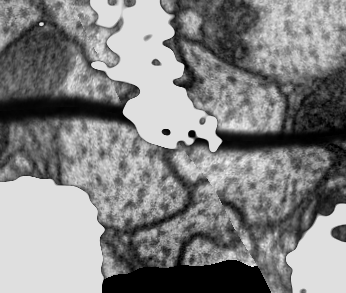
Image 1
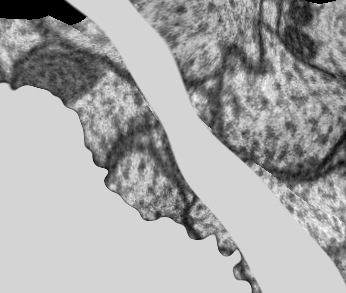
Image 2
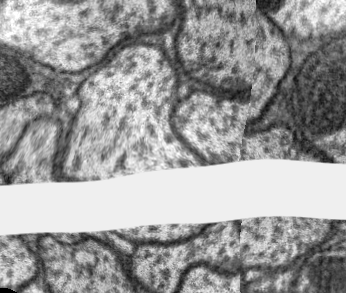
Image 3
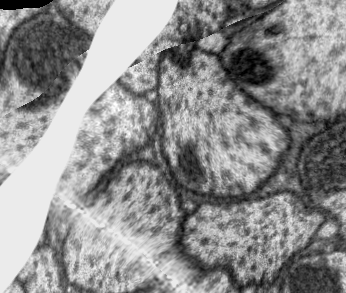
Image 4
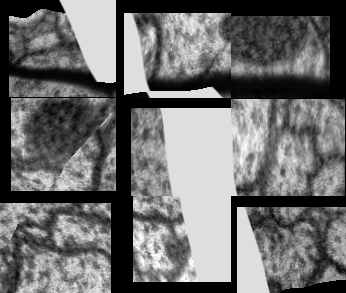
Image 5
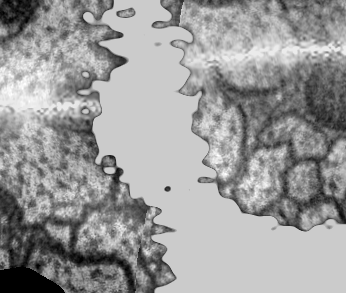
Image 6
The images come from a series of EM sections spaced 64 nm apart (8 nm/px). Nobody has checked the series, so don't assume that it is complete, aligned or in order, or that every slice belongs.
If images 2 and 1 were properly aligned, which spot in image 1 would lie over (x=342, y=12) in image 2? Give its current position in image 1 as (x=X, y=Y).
(x=282, y=3)

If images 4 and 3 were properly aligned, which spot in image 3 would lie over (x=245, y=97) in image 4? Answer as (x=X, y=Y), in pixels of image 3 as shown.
(x=268, y=24)

